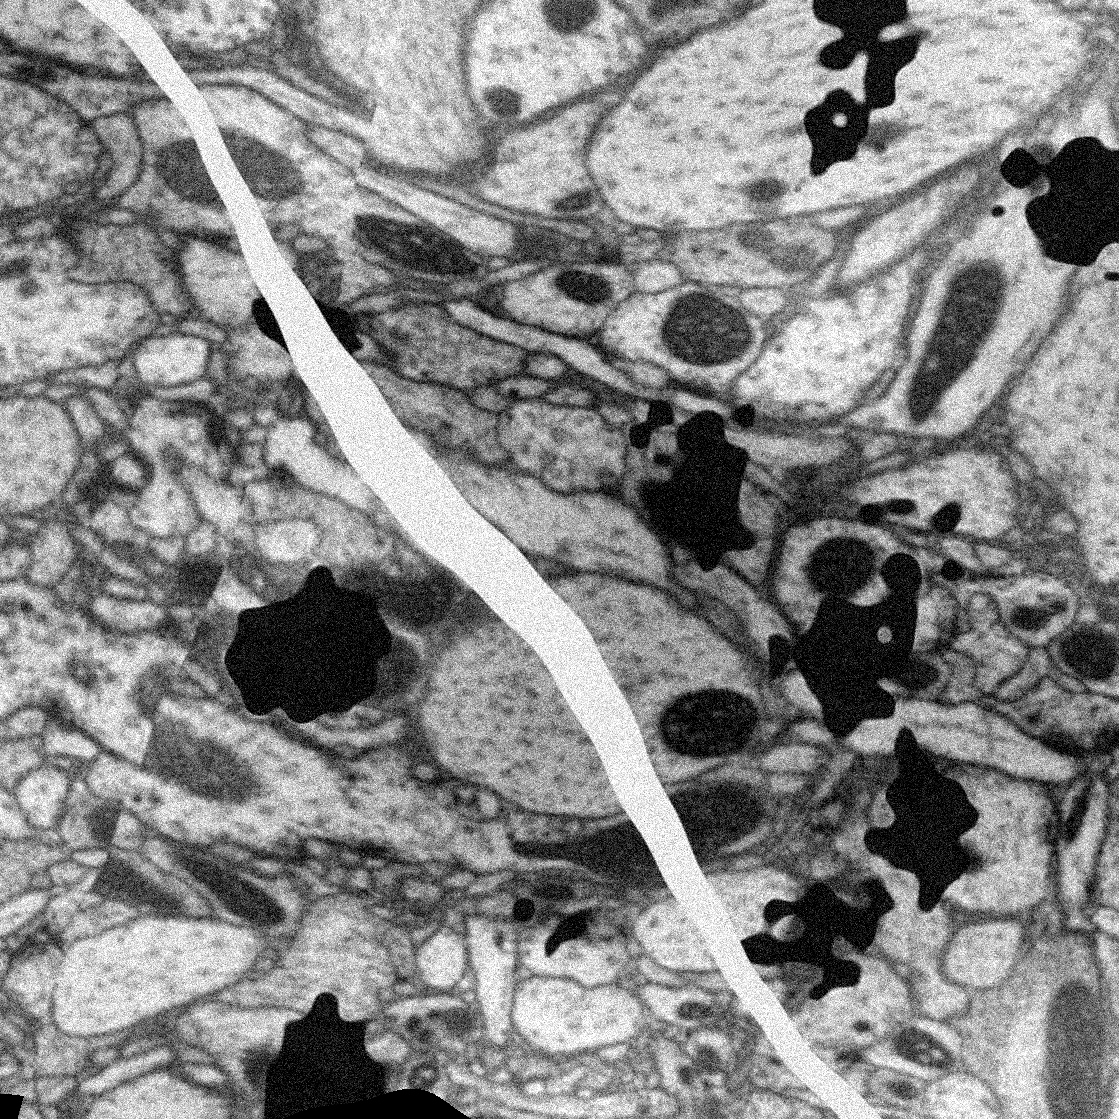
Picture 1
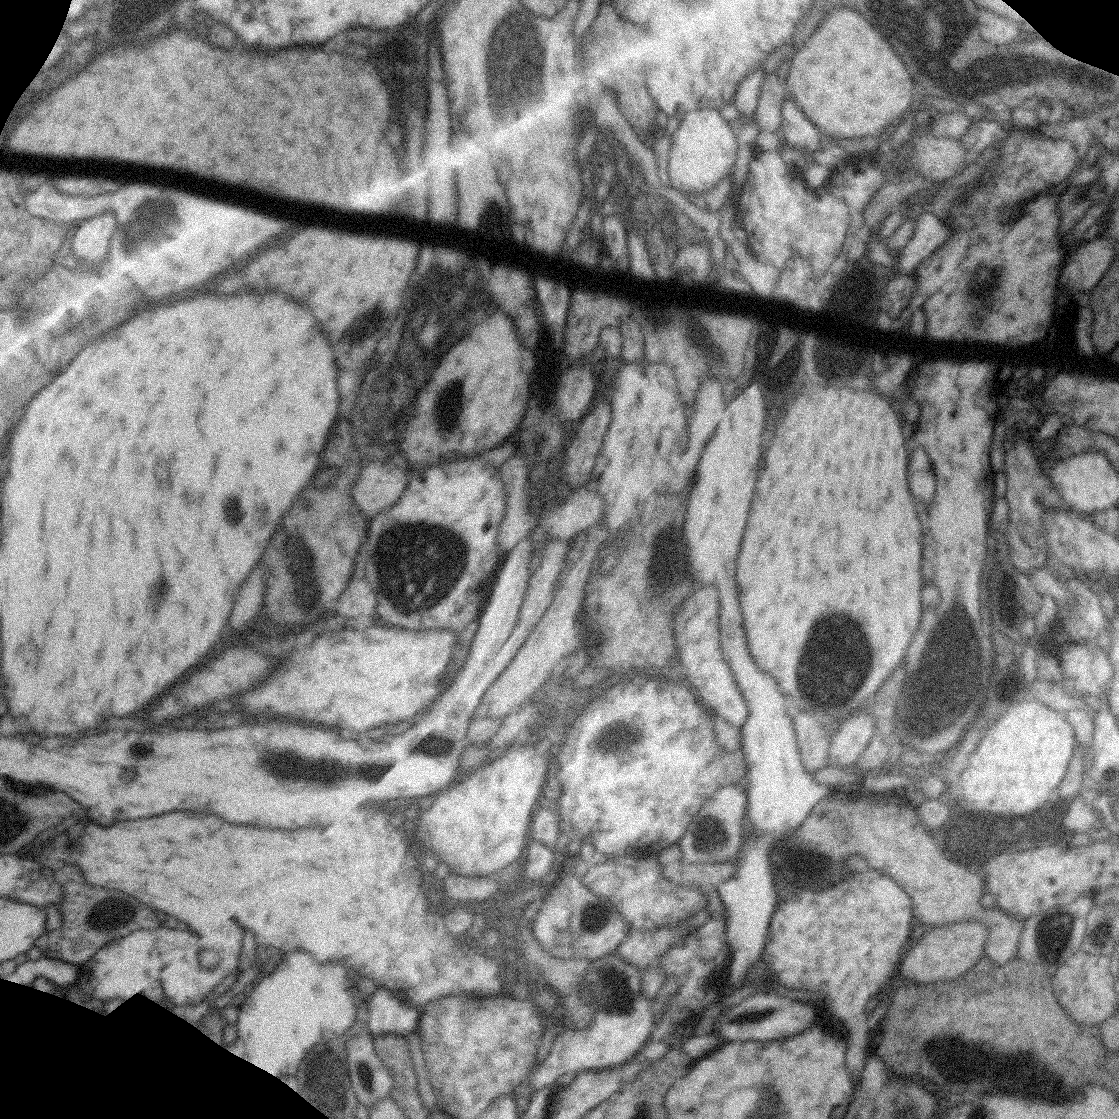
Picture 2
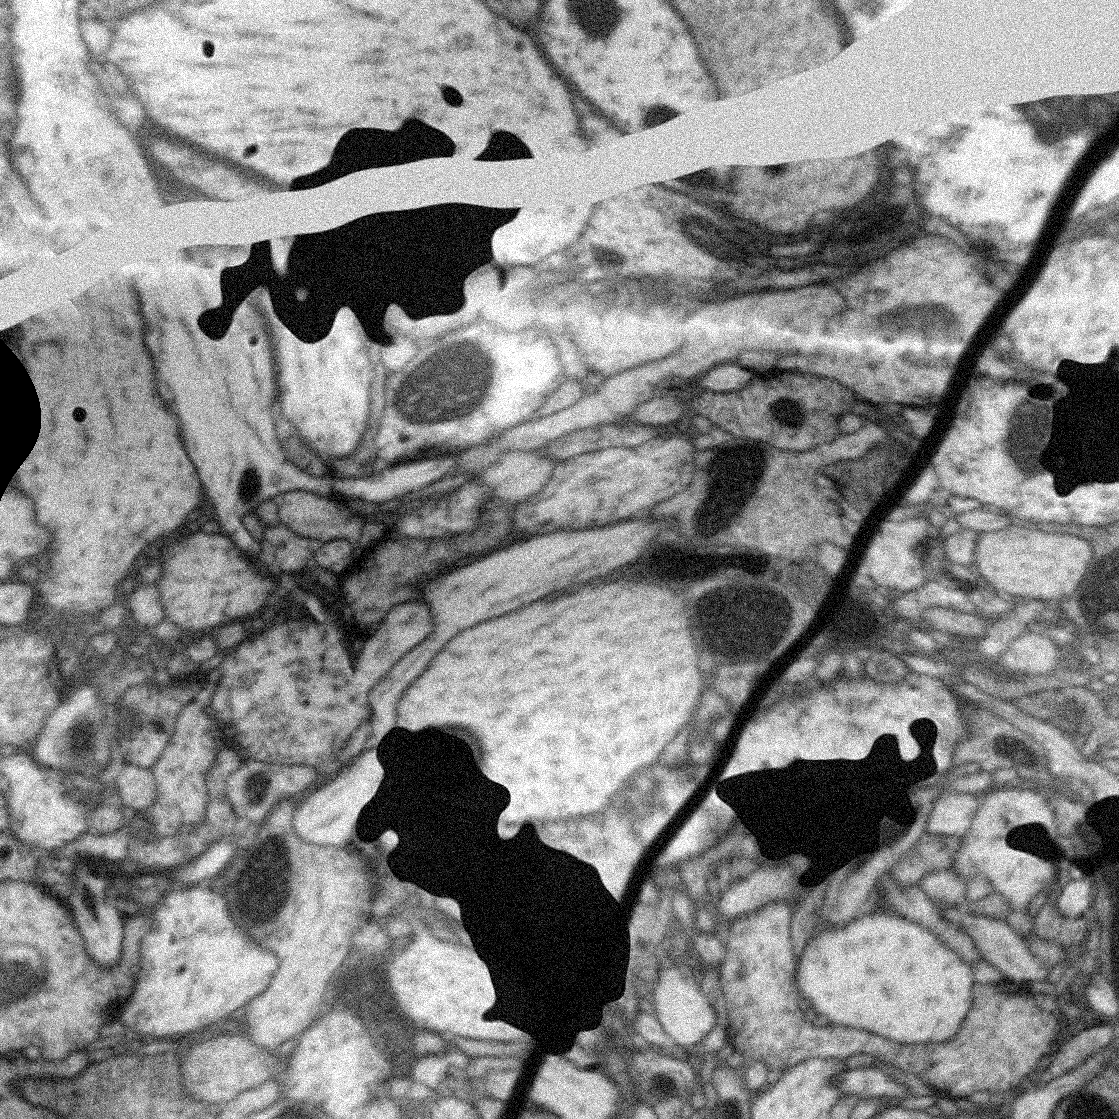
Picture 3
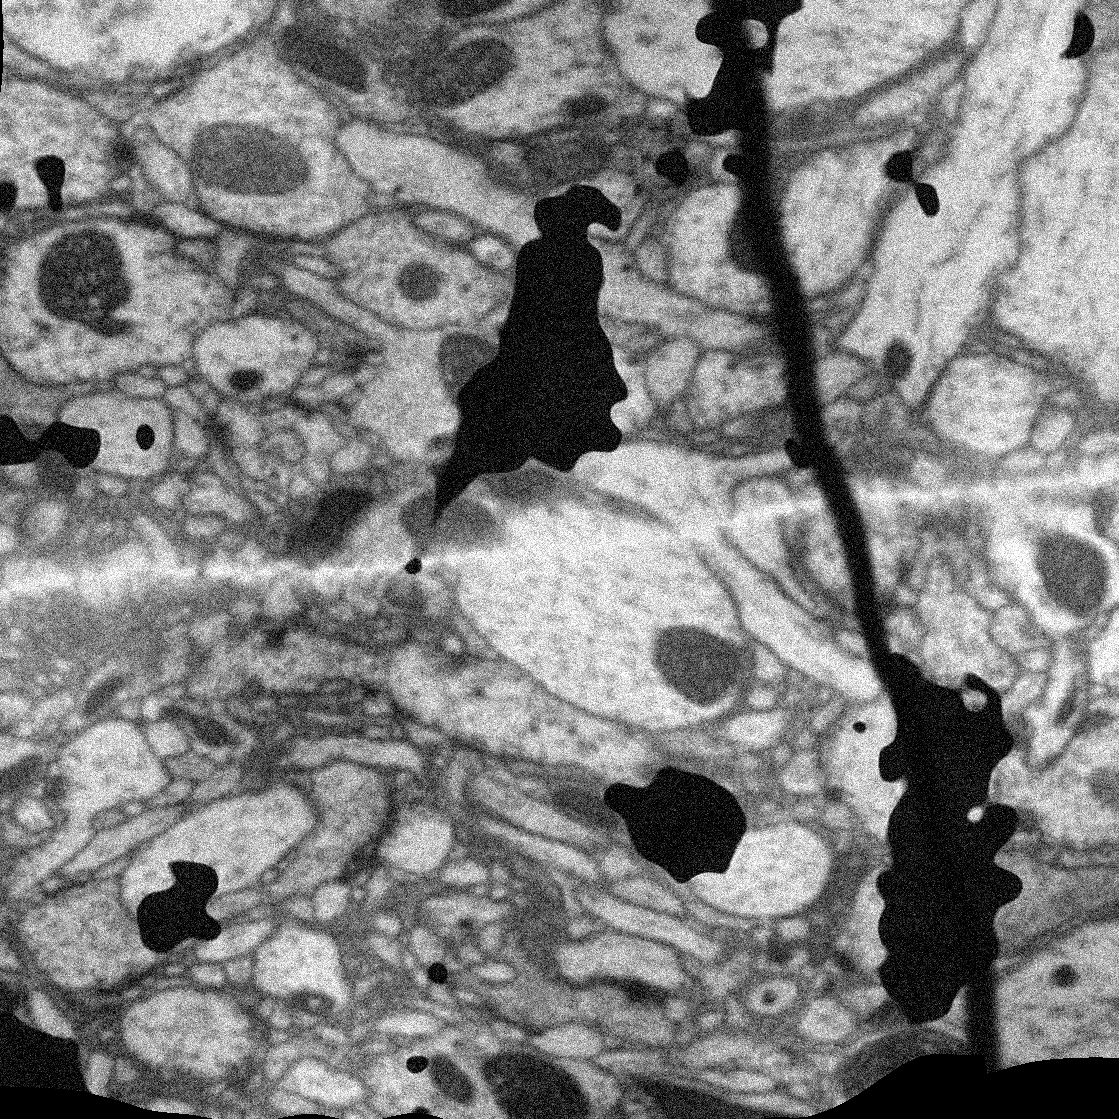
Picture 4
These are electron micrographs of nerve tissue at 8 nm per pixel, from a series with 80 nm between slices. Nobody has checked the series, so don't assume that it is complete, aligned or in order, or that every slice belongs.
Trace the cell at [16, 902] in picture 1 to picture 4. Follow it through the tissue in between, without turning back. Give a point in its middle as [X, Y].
[109, 845]

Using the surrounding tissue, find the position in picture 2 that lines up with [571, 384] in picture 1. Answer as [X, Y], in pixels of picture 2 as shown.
[576, 446]

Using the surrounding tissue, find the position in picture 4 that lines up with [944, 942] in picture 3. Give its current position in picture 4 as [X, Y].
[151, 843]

